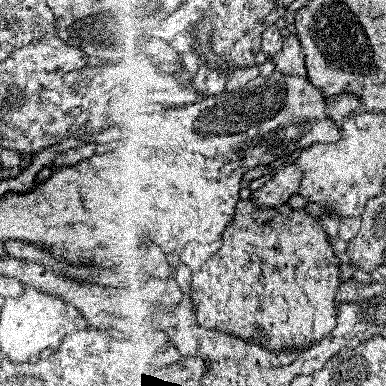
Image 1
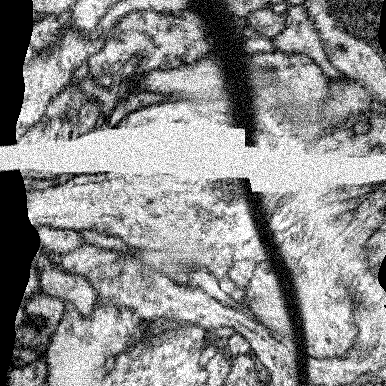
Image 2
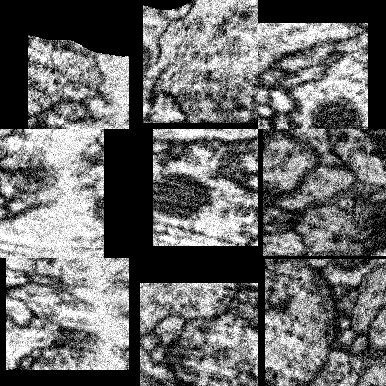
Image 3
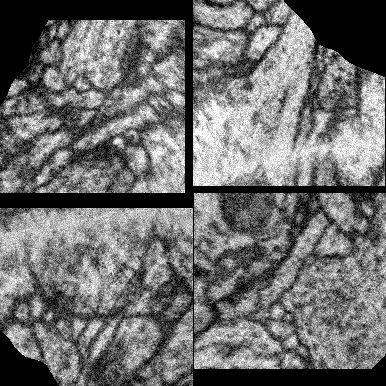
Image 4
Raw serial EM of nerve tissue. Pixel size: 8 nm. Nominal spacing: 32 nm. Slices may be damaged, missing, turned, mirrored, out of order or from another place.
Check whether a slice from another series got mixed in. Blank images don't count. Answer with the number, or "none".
none

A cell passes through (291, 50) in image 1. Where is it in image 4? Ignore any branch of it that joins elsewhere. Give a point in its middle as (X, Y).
(250, 332)

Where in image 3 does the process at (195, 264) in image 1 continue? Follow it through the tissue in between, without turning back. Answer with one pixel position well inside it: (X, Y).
(169, 329)

